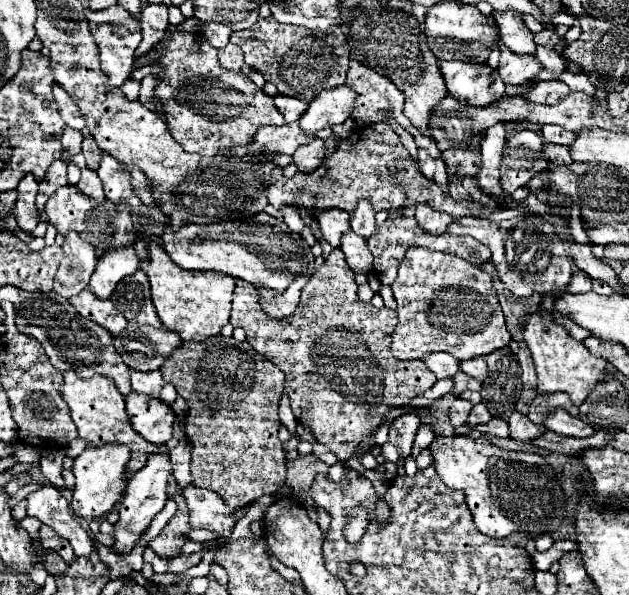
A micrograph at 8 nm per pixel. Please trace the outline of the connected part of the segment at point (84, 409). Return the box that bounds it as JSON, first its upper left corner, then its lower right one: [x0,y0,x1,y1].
[61,372,163,475]

